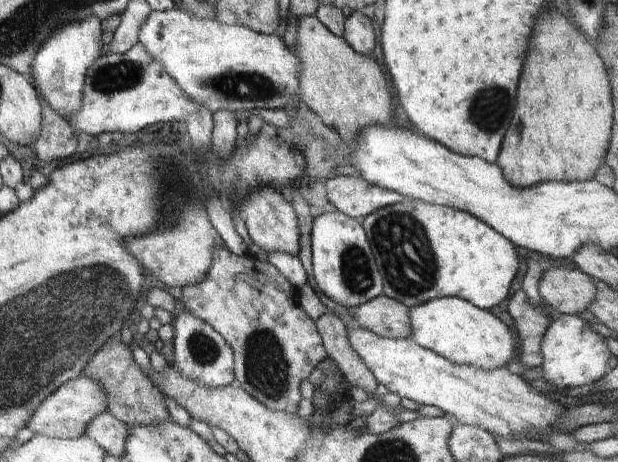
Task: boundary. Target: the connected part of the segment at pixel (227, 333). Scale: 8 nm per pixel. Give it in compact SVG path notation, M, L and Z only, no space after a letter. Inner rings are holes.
M216 247L213 251L212 264L207 272L207 277L204 282L197 285L188 285L182 289L182 298L180 300L181 307L188 309L192 314L195 314L198 318L201 318L204 322L207 322L217 333L220 333L224 340L230 345L233 350L234 368L233 373L236 380L236 385L242 388L244 392L247 392L252 398L255 398L258 402L261 402L266 408L273 411L283 411L284 413L290 413L296 415L298 412L298 404L302 400L300 393L300 384L310 376L310 373L316 369L316 367L327 358L327 352L325 351L322 337L314 324L314 321L306 314L306 312L300 307L298 299L299 290L294 288L288 282L282 274L269 262L262 262L257 259L256 256L248 254L246 256L236 256L233 252L230 252L224 247Z

